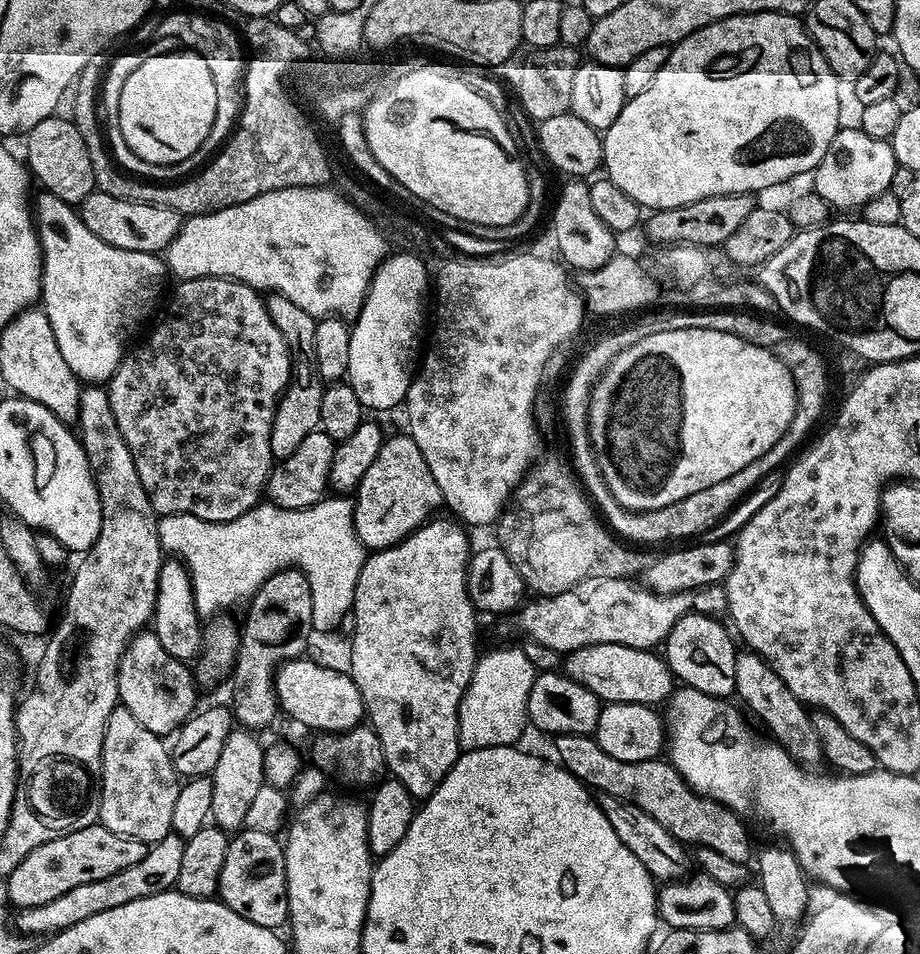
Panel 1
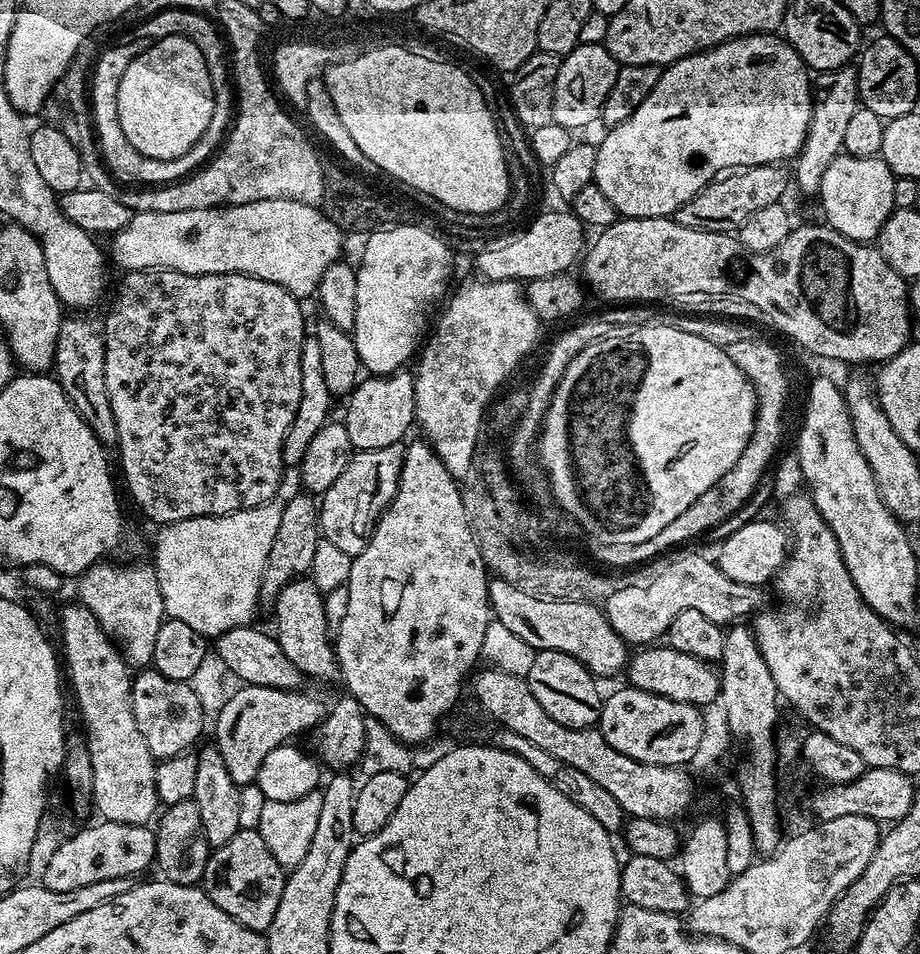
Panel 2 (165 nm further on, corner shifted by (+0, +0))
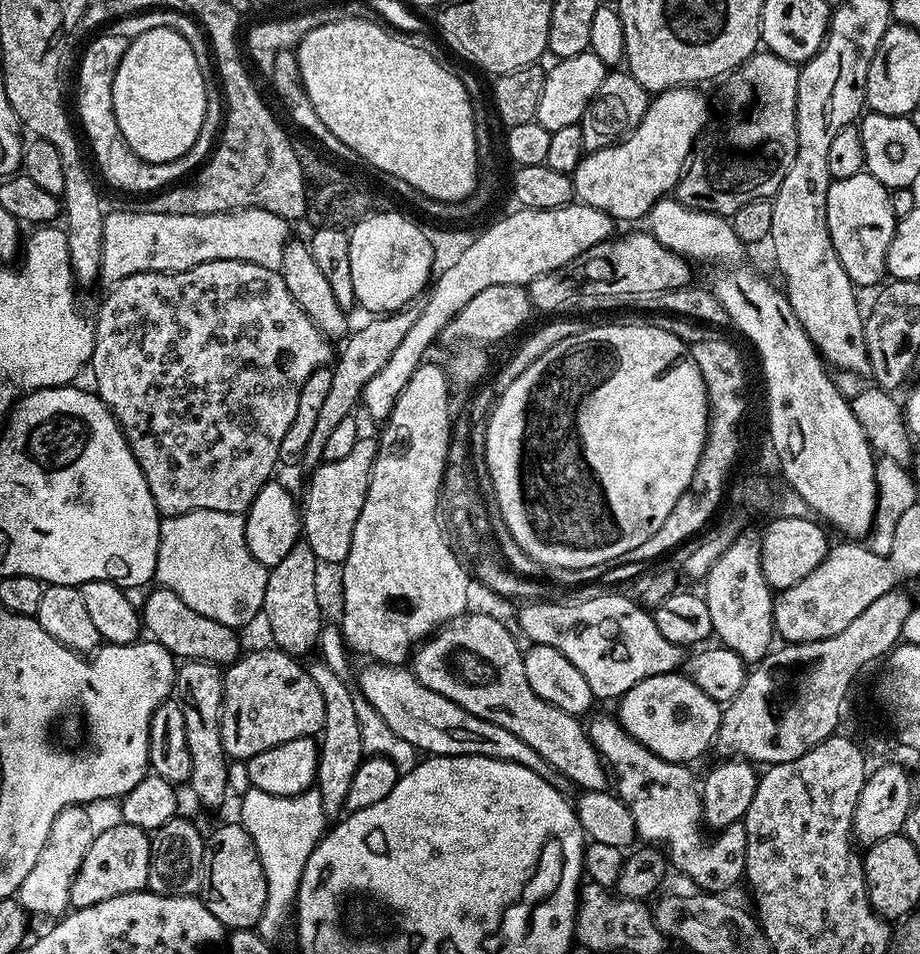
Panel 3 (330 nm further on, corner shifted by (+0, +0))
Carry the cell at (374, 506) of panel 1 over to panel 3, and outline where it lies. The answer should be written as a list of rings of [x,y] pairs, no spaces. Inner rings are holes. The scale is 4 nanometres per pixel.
[[[361,438],[346,458],[324,460],[311,469],[304,502],[302,498],[302,540],[309,544],[318,560],[343,565],[350,554],[354,522],[358,522],[358,514],[362,514],[366,502],[377,447],[375,439]]]

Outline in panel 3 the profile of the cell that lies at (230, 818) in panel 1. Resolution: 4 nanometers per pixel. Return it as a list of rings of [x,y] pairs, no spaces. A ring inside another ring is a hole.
[[[275,646],[260,652],[241,655],[235,664],[227,665],[224,672],[224,705],[222,706],[222,746],[233,761],[247,761],[252,756],[284,742],[315,737],[324,725],[322,694],[314,686],[307,667],[297,657],[288,655]]]

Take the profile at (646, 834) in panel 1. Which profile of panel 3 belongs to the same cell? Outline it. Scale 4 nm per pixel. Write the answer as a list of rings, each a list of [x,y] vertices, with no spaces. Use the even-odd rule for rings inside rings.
[[[368,662],[360,672],[358,692],[366,698],[374,710],[382,716],[386,725],[394,730],[400,738],[410,742],[411,746],[428,756],[485,756],[494,758],[506,764],[522,766],[526,772],[538,774],[548,785],[564,790],[569,787],[569,780],[564,777],[546,758],[538,754],[510,734],[503,726],[494,726],[494,722],[486,722],[486,718],[478,718],[470,714],[470,710],[462,710],[450,698],[442,698],[442,694],[434,694],[430,686],[422,686],[418,678],[404,666],[377,664]]]

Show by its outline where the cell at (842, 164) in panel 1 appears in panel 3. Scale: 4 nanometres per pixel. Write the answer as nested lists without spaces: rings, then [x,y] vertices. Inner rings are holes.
[[[867,170],[854,174],[854,178],[833,180],[828,188],[826,222],[832,245],[846,274],[861,289],[868,288],[871,284],[879,285],[885,279],[888,270],[886,254],[894,238],[896,221],[896,215],[890,206],[889,189]]]

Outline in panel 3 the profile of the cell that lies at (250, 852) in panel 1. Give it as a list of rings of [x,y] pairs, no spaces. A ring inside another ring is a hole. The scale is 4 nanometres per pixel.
[[[239,822],[224,824],[207,837],[204,869],[198,893],[204,905],[224,924],[225,929],[255,929],[266,905],[267,884],[254,840]]]

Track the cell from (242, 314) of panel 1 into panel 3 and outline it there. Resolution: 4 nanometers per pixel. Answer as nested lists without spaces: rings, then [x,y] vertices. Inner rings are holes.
[[[215,260],[202,262],[185,272],[143,272],[130,274],[111,285],[108,297],[100,304],[100,313],[94,316],[96,341],[92,347],[90,372],[96,379],[94,391],[114,414],[124,432],[126,442],[150,486],[154,506],[161,517],[181,516],[194,510],[218,510],[244,514],[262,490],[265,483],[273,479],[272,471],[280,464],[278,446],[294,422],[296,399],[304,385],[304,377],[315,368],[327,365],[333,359],[334,348],[329,338],[320,332],[318,326],[298,306],[279,271],[275,268],[258,266],[241,260]]]

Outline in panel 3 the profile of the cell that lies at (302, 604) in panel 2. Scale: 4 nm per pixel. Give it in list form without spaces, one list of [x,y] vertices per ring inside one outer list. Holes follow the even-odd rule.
[[[299,540],[279,564],[268,571],[261,611],[268,615],[275,647],[297,658],[317,647],[324,617],[316,595],[316,566],[319,560],[308,543]]]

